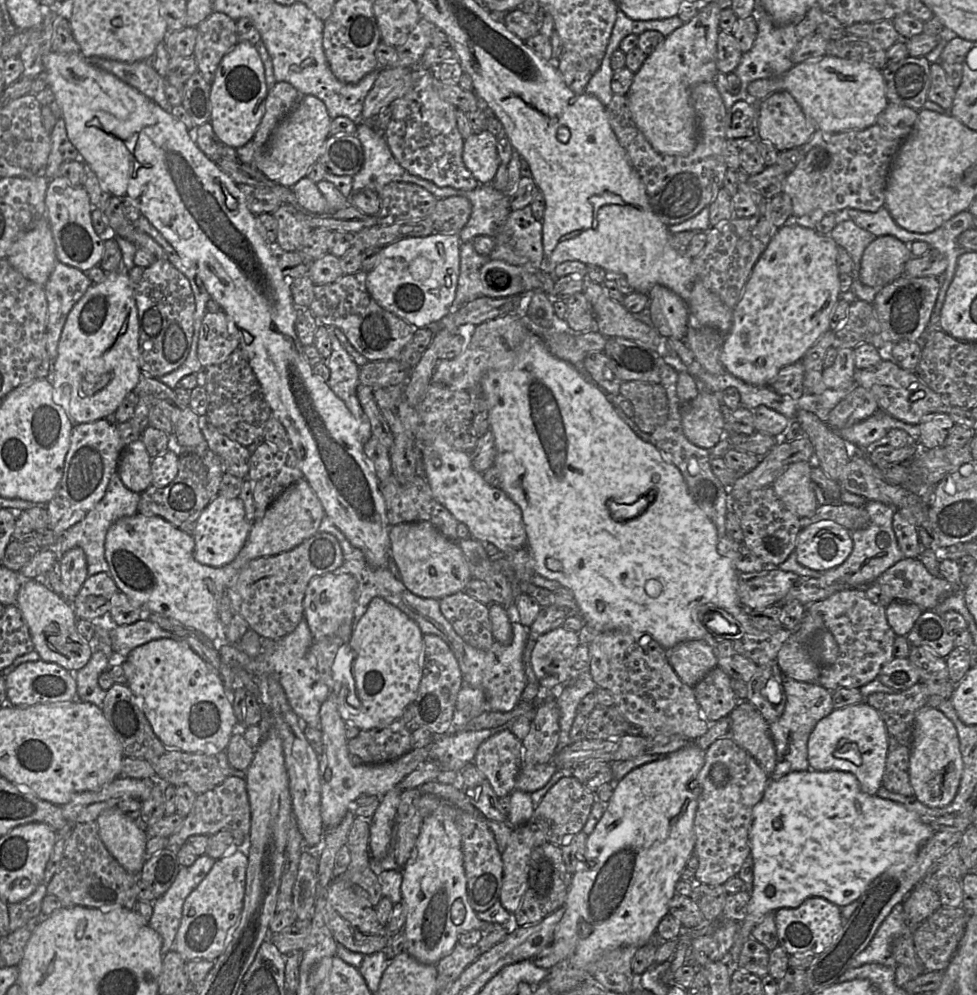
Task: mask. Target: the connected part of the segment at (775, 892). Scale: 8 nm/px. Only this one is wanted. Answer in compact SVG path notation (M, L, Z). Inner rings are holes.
M807 770L789 773L779 780L770 780L762 800L754 808L753 821L749 834L750 855L753 859L753 884L747 913L744 920L740 923L734 944L729 952L729 957L725 961L732 968L736 966L744 942L751 936L755 925L768 913L774 913L781 908L797 908L804 900L810 897L824 898L840 908L858 901L875 878L892 866L911 860L933 833L934 831L915 812L906 809L902 804L881 798L877 794L869 795L862 791L857 777L851 772Z

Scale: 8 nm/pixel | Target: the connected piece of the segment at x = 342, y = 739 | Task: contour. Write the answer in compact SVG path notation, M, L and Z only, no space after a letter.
M331 694L320 709L324 752L320 757L321 814L326 829L338 826L357 798L365 793L376 797L384 796L397 787L409 774L429 760L430 746L412 749L397 760L380 765L355 766L350 761L346 722L338 710L338 697Z

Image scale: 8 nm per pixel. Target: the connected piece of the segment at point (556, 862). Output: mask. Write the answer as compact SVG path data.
M547 841L534 848L528 864L527 889L521 899L519 908L513 914L513 926L531 926L563 906L571 879L572 874L566 869L560 846Z

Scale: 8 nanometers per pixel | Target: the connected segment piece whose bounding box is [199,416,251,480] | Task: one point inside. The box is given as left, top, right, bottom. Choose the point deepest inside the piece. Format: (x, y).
(235, 457)

